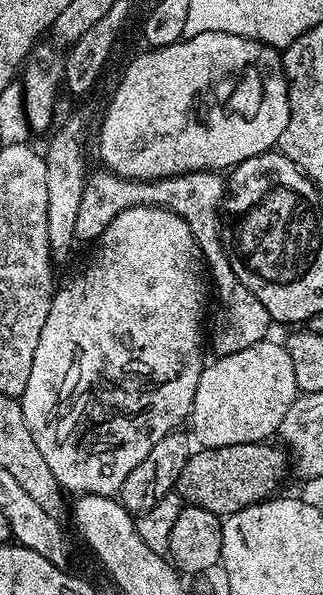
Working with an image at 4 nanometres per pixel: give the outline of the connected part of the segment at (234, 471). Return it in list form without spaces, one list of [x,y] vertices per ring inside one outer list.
[[[273,441],[207,447],[194,450],[190,454],[183,471],[179,473],[175,490],[188,506],[207,509],[218,517],[224,517],[235,514],[239,509],[247,509],[251,505],[262,503],[264,499],[274,498],[278,494],[277,486],[285,479],[285,471],[287,475],[286,452]]]

